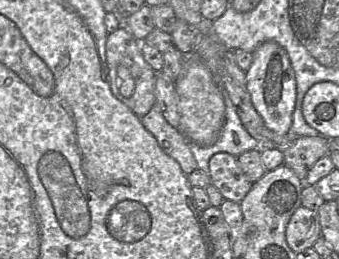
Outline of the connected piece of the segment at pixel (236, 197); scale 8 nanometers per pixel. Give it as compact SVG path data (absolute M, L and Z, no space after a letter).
M226 152L214 154L209 160L208 174L211 184L224 199L240 203L252 183L242 171L237 157Z

